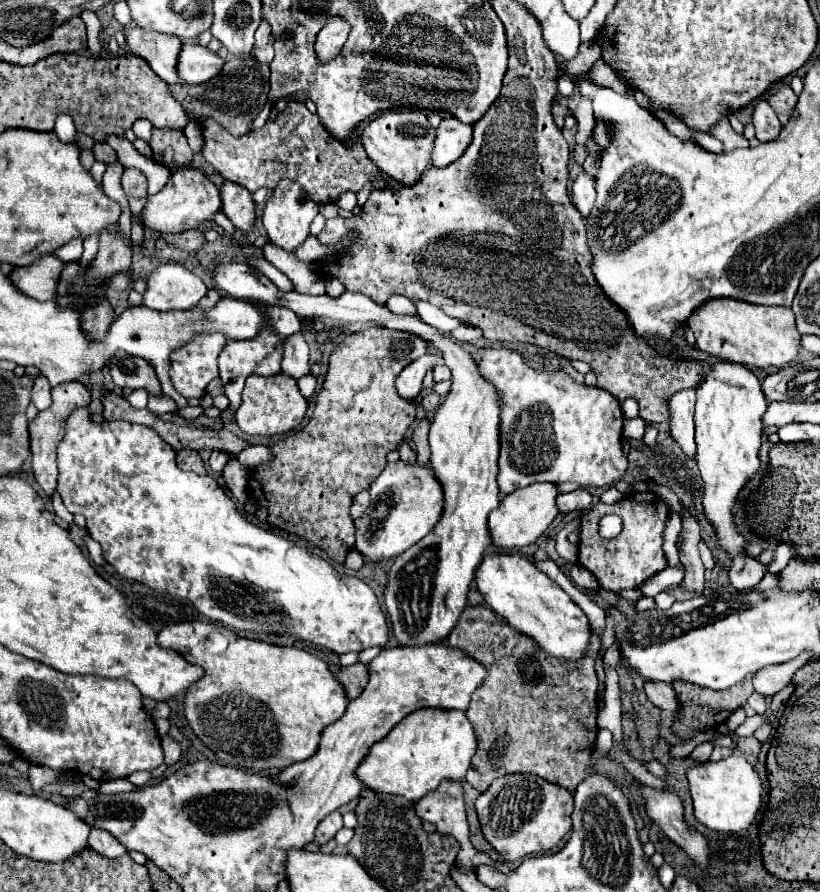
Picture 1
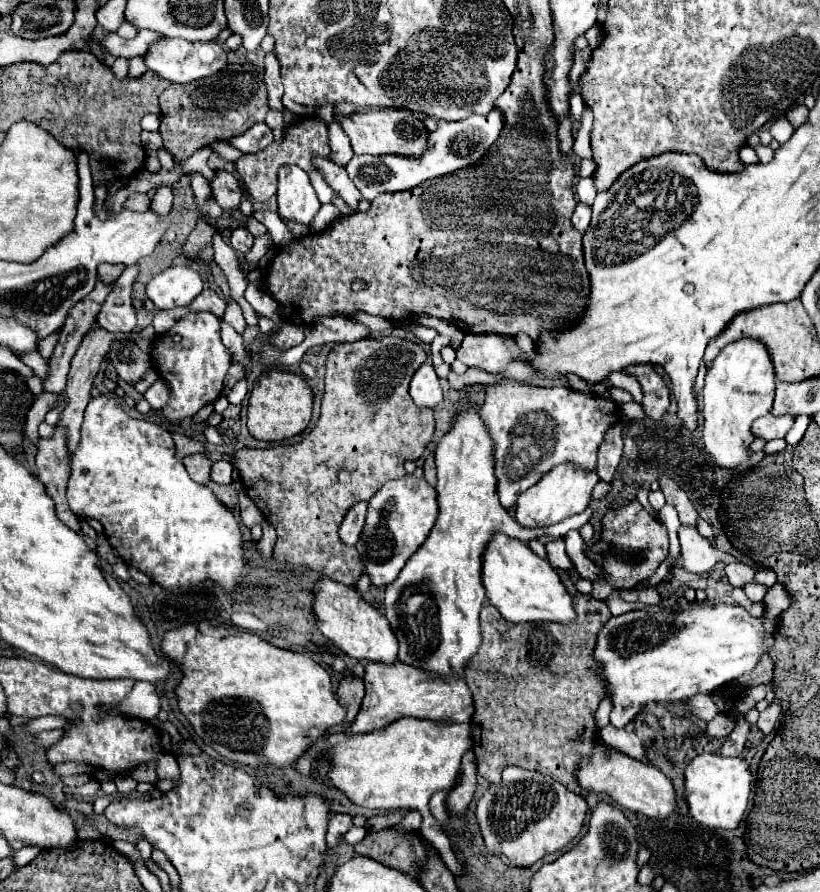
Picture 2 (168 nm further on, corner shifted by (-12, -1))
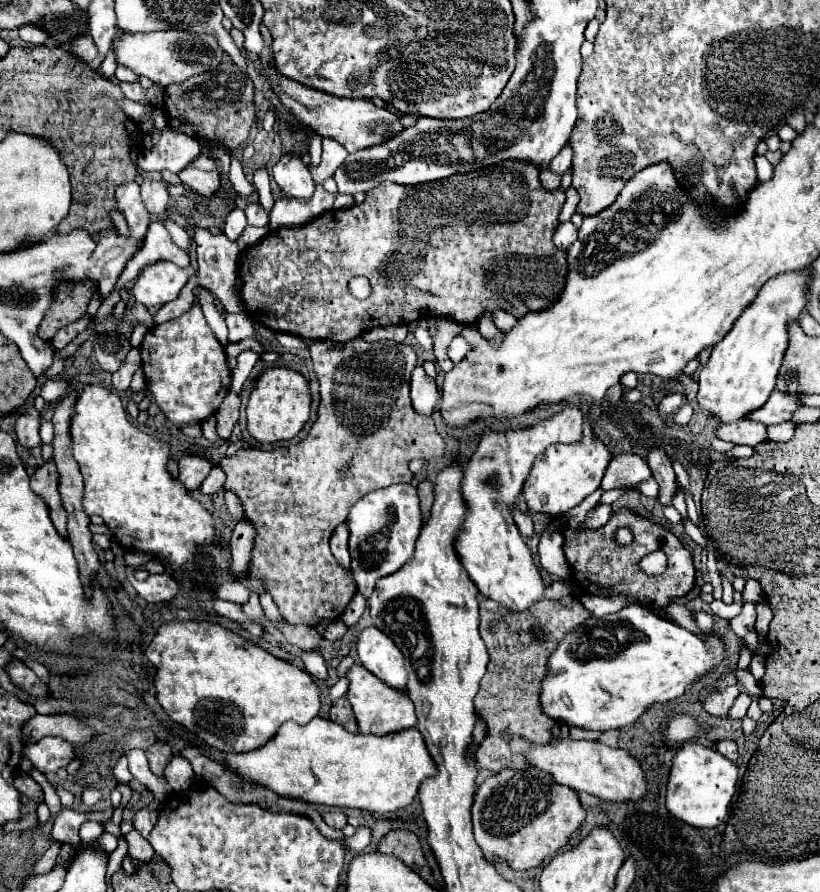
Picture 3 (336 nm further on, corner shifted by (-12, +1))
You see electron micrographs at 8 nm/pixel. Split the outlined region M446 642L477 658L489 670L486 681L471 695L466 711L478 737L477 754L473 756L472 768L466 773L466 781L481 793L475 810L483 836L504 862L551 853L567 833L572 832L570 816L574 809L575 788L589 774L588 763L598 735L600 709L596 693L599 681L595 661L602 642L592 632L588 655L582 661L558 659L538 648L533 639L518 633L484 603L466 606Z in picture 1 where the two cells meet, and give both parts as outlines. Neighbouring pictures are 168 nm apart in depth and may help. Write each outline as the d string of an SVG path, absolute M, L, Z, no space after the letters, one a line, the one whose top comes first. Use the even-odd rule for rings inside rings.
M483 603L466 606L446 637L446 642L451 647L458 647L477 658L489 670L486 681L471 695L466 711L478 737L477 754L473 756L472 768L466 773L467 783L484 793L496 779L509 774L525 773L538 775L549 783L575 792L575 788L589 774L588 763L598 735L597 718L600 709L597 708L596 693L599 681L595 672L595 661L602 642L596 633L592 632L588 655L582 661L558 659L546 654L533 639L518 633Z
M525 773L496 779L475 803L483 836L504 862L551 853L567 833L572 832L570 816L573 809L574 792L538 775Z

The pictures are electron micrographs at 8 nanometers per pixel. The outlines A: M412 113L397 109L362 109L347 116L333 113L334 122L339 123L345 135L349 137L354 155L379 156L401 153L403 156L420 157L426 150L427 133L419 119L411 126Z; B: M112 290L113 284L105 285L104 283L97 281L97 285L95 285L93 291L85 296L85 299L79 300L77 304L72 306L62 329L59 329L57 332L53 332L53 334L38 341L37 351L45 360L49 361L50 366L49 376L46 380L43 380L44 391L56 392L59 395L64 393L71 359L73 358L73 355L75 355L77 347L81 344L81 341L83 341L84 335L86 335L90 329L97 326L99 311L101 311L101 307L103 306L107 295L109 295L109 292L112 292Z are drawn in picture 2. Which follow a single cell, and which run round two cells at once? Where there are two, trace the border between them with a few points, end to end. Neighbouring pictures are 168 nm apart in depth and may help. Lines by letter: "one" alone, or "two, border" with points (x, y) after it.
A: one
B: two, border (62, 329), (58, 333), (58, 338), (48, 360)

